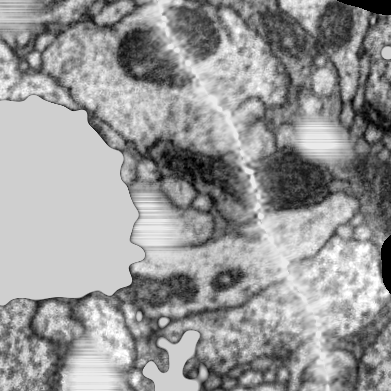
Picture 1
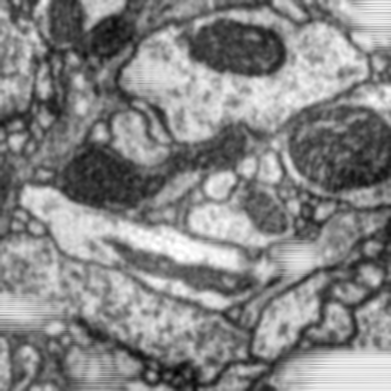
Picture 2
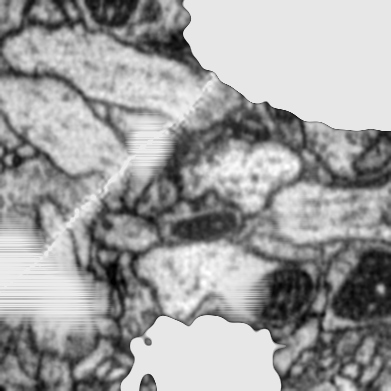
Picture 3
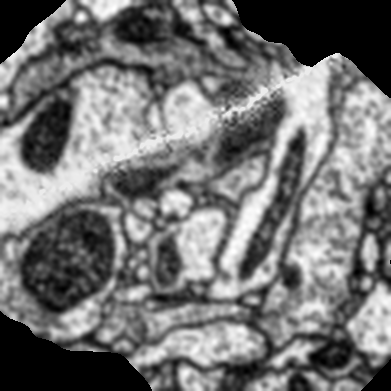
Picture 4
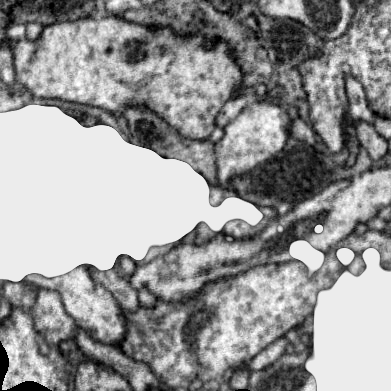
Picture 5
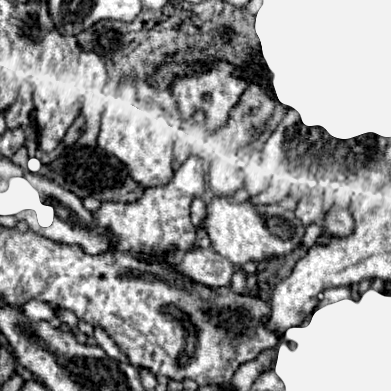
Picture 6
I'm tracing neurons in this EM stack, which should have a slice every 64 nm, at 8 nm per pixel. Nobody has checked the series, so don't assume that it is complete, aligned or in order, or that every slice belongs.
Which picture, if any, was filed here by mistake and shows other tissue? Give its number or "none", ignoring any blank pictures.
3

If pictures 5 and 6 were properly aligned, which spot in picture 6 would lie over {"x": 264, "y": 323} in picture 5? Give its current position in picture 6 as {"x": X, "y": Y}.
{"x": 119, "y": 320}

